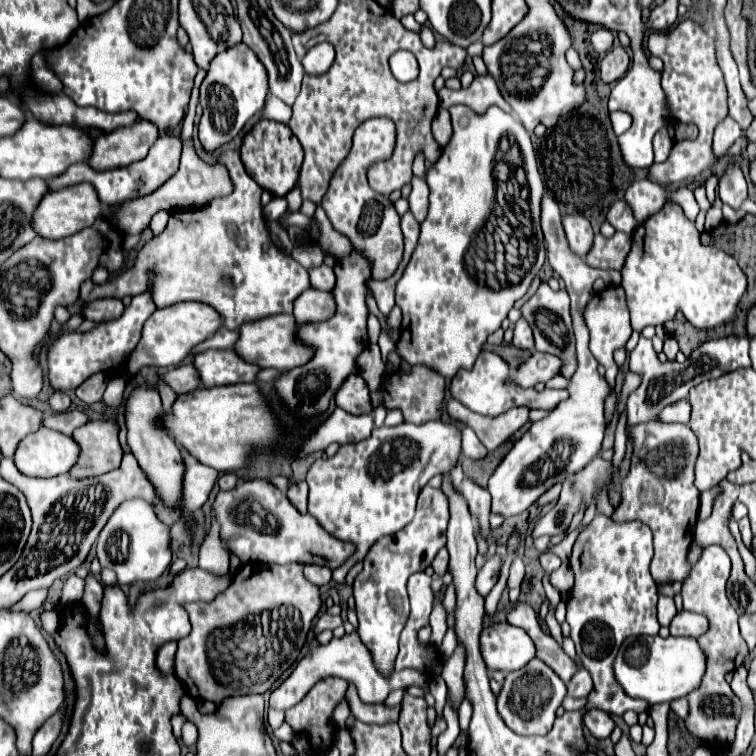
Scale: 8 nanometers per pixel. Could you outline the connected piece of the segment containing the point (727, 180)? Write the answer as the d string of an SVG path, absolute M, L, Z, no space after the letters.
M732 166L730 170L724 172L718 184L718 196L724 204L732 206L734 210L740 210L742 202L748 198L748 190L746 190L746 180L738 166Z

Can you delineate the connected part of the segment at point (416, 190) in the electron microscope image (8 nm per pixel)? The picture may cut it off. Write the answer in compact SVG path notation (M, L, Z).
M414 176L412 194L408 196L408 202L410 202L410 210L412 210L414 218L418 222L422 222L426 218L426 210L428 210L428 184L424 180Z

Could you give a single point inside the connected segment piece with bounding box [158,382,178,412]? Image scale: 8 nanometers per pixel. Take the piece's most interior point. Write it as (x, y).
(166, 392)

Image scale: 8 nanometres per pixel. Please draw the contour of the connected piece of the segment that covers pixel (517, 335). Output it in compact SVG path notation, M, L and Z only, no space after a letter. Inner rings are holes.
M520 318L514 326L514 340L512 344L516 348L526 348L526 350L534 350L534 338L532 338L532 328L528 326L528 322L524 318Z

